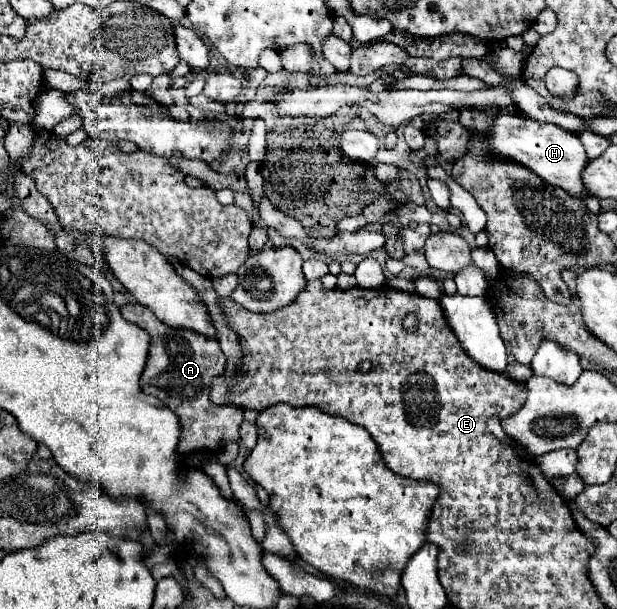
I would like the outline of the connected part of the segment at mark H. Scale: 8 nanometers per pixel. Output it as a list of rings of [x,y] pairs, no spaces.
[[[501,111],[495,119],[495,125],[489,129],[489,149],[493,153],[499,153],[501,157],[523,163],[541,179],[565,189],[577,199],[585,199],[591,195],[589,191],[585,191],[585,185],[581,181],[581,173],[589,159],[585,157],[585,149],[575,133],[563,131],[557,125],[533,121],[519,111]]]

